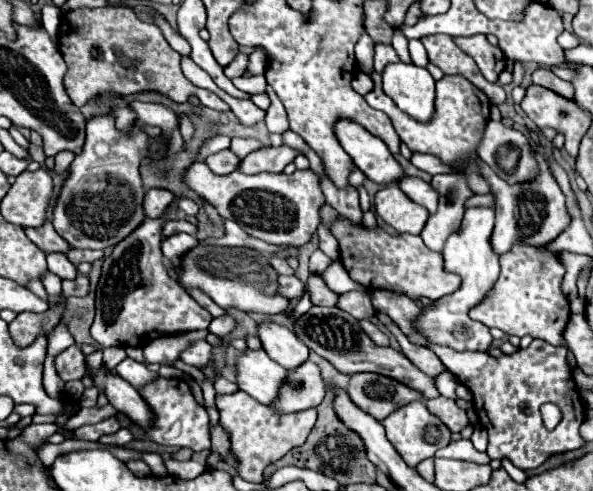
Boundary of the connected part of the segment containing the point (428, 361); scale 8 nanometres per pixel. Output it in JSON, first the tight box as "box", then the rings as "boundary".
{"box":[376,312,444,376],"boundary":[[[380,312],[380,314],[376,314],[376,318],[396,336],[396,340],[398,340],[398,344],[400,344],[400,348],[402,348],[402,354],[404,354],[408,360],[412,360],[412,364],[414,364],[416,368],[420,368],[420,370],[422,370],[424,374],[428,374],[428,376],[436,376],[436,374],[440,374],[440,372],[444,370],[444,364],[440,362],[440,358],[438,358],[432,350],[428,350],[428,348],[424,348],[424,346],[410,344],[408,338],[400,332],[400,328],[398,328],[388,316],[384,316],[384,314]]]}

